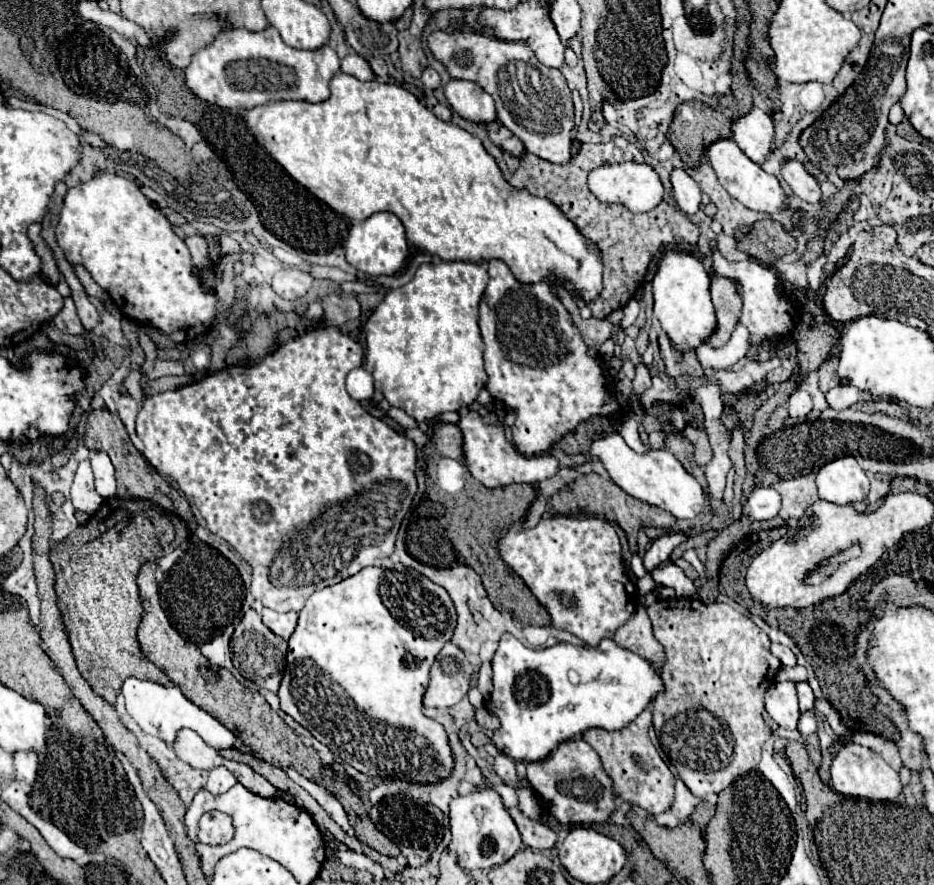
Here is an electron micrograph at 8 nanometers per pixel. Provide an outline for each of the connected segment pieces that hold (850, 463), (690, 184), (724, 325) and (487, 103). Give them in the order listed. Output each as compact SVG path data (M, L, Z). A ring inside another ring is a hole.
M853 457L835 459L817 473L819 497L837 505L857 505L867 499L871 483Z
M675 169L671 173L671 183L673 183L673 197L675 197L677 207L687 215L697 213L701 205L699 185L683 169Z
M713 275L713 279L711 279L711 295L713 295L713 305L715 305L715 313L717 313L717 327L705 343L709 347L721 347L723 343L729 341L729 337L737 325L737 319L741 313L741 299L735 293L733 283L727 279L721 279L717 275Z
M451 79L445 85L445 97L451 105L451 109L469 121L475 123L489 123L497 119L495 103L489 93L485 93L477 83L463 81L463 79Z

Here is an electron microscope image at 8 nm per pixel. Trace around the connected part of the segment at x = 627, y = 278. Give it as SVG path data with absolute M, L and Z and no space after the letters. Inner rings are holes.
M613 137L609 143L599 143L599 145L583 145L581 147L581 151L577 153L577 157L573 157L567 165L555 165L555 163L549 163L549 161L543 161L543 159L539 159L539 157L535 157L535 155L531 155L531 153L527 153L527 155L523 155L523 159L521 159L521 167L513 173L513 177L509 179L509 183L513 185L513 187L517 187L517 189L527 189L531 195L535 195L535 197L543 197L543 199L549 199L551 203L555 203L559 209L561 209L561 213L581 231L581 235L585 235L585 239L589 239L591 243L595 243L599 249L601 249L601 257L603 257L603 291L599 293L599 297L597 299L593 299L593 301L585 301L581 295L577 295L575 291L573 291L573 295L575 295L575 301L577 301L577 305L579 305L579 309L583 309L583 307L589 307L591 309L591 315L593 317L607 317L611 311L615 311L615 309L619 309L619 307L625 307L627 303L629 303L629 299L633 297L633 293L637 291L637 287L639 287L639 283L645 279L645 273L647 273L647 267L649 267L649 263L651 263L651 259L655 257L655 251L659 251L659 249L663 249L665 245L681 245L681 243L697 243L697 237L699 237L699 229L687 219L687 215L683 215L677 207L673 207L673 205L669 205L669 203L665 203L665 201L661 201L655 209L651 209L651 211L647 211L647 213L633 213L633 211L629 211L625 205L621 205L621 203L613 203L613 205L609 205L609 203L601 203L591 191L589 191L589 185L587 185L587 175L589 175L589 171L593 171L595 167L601 167L601 165L605 165L605 163L627 163L627 161L633 161L633 163L641 163L643 161L643 153L633 145L633 143L629 143L627 139L621 139L621 137Z

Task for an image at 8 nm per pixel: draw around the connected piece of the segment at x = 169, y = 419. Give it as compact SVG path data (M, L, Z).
M327 293L319 297L319 303L325 309L325 317L317 323L315 329L283 343L275 353L267 355L261 363L255 363L251 367L227 367L223 371L217 371L197 383L163 391L157 395L145 397L139 415L137 415L137 435L143 441L143 457L149 461L149 465L161 473L177 481L179 489L185 493L185 497L197 505L203 519L207 521L207 527L217 537L225 539L237 553L251 565L253 569L253 583L251 593L257 601L261 601L265 607L275 611L301 611L307 597L319 589L333 585L337 581L343 581L355 573L359 573L363 567L375 565L379 567L385 557L393 553L395 537L399 531L399 525L403 517L407 515L411 501L417 493L417 458L414 442L407 439L404 434L399 434L391 429L381 419L373 417L365 407L351 399L345 391L345 377L349 369L361 367L363 361L362 345L347 333L341 331L341 327L357 319L361 315L361 305L355 295L341 295L341 293Z

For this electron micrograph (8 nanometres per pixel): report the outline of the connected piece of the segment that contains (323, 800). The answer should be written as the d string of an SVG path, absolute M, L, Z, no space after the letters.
M287 769L287 777L289 777L291 781L295 781L297 785L301 785L301 787L325 809L325 813L327 813L345 833L353 833L353 827L351 827L351 823L349 823L349 817L347 817L343 805L339 803L339 799L337 799L335 795L331 795L325 787L319 787L317 783L305 779L305 777L299 775L295 769Z

